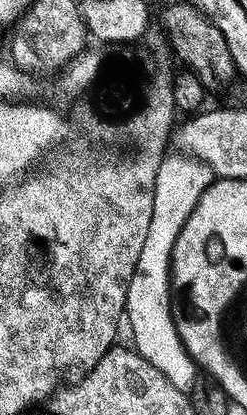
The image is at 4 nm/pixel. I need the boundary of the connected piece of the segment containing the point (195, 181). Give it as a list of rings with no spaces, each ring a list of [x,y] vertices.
[[[171,156],[164,157],[163,163],[159,166],[159,171],[155,177],[155,191],[153,192],[153,220],[149,224],[149,236],[145,236],[145,248],[141,248],[141,260],[137,260],[137,268],[133,272],[133,280],[129,284],[127,289],[127,305],[125,307],[125,322],[126,325],[131,325],[131,338],[134,349],[139,352],[146,351],[146,346],[173,346],[173,348],[179,346],[179,333],[175,327],[175,315],[173,313],[173,295],[171,293],[171,253],[173,248],[177,244],[177,236],[181,232],[181,228],[185,228],[185,220],[189,220],[189,216],[193,212],[193,208],[197,208],[197,200],[201,200],[201,196],[204,192],[210,188],[213,175],[211,169],[204,164],[204,162],[198,161],[190,156],[179,156],[183,158],[171,158]]]

